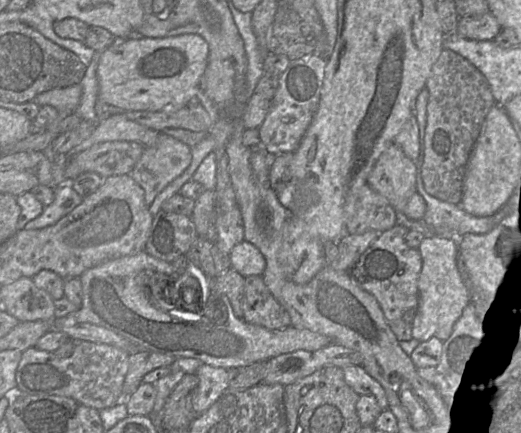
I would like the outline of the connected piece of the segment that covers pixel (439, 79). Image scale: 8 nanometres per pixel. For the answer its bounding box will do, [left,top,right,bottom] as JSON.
[421,49,496,204]

